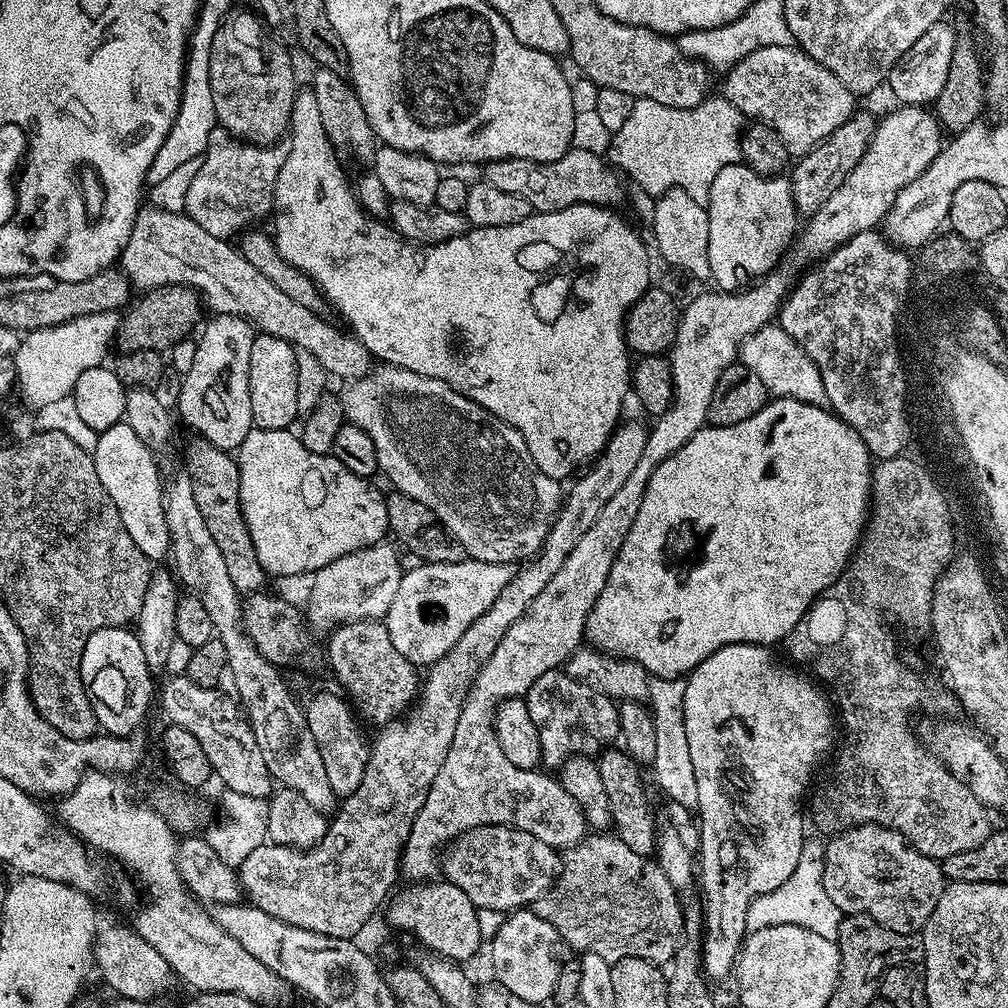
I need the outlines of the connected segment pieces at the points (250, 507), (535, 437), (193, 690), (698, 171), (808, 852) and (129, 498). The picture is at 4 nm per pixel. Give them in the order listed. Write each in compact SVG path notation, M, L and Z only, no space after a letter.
M254 426L240 443L236 464L240 467L240 509L254 542L254 554L258 554L258 562L269 577L307 577L322 570L322 566L330 566L334 558L381 543L389 535L386 499L382 492L380 496L372 482L346 470L335 456L306 450L295 431Z
M310 90L297 91L292 107L291 136L288 157L286 162L282 162L282 170L278 170L278 182L272 195L274 217L276 216L276 249L278 254L282 254L282 258L286 258L286 262L315 280L316 287L324 293L325 301L340 311L341 318L345 320L343 323L362 342L362 346L366 346L369 354L377 361L414 370L430 378L438 378L514 426L514 430L522 434L530 450L530 458L538 462L538 470L555 480L563 481L564 476L570 475L583 460L591 461L599 456L621 423L620 411L624 408L624 399L630 396L630 349L624 340L624 318L650 287L648 248L616 210L599 204L575 204L557 212L536 212L522 222L514 222L510 226L469 227L458 238L450 238L437 244L418 245L411 240L405 240L387 223L378 222L372 228L373 217L356 201L355 191L350 187L349 180L347 182L344 178L344 172L336 161L337 149L322 126L322 110L318 110L318 102Z
M187 674L165 680L164 689L158 692L158 704L160 702L164 707L171 723L190 730L190 734L198 738L206 758L210 758L215 779L220 779L231 794L246 794L246 798L268 800L274 791L274 781L270 770L266 770L262 750L258 750L258 742L237 701L231 695L223 696L220 688L207 688L190 682Z
M720 94L709 95L693 108L671 108L662 106L662 102L636 98L632 102L630 118L626 118L622 130L618 130L613 135L610 152L611 155L616 155L615 163L619 171L626 172L631 177L631 183L640 185L646 194L657 197L663 192L679 190L690 194L694 202L707 205L710 186L714 186L714 178L718 178L718 170L731 164L741 163L740 137L745 127L744 113L738 111Z
M805 841L799 864L795 867L794 874L790 876L776 890L766 895L757 896L747 911L748 931L766 929L767 926L796 925L803 929L811 930L824 938L835 940L844 913L838 910L828 894L826 894L822 874L824 873L824 849L821 842Z
M123 422L110 426L99 433L96 438L96 449L92 454L94 470L98 470L98 482L106 489L106 494L114 498L114 506L118 506L118 518L122 518L122 526L126 526L126 534L134 538L134 546L142 550L148 559L159 562L169 555L172 547L172 535L166 526L164 513L164 489L162 475L156 465L153 449L147 448Z

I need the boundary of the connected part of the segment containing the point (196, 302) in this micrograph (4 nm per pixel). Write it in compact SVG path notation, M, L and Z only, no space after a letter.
M174 284L167 288L153 288L145 291L141 296L144 297L136 305L133 303L123 313L120 328L116 331L114 344L120 352L133 352L149 348L164 354L175 348L181 340L189 339L193 335L192 331L194 331L193 333L197 331L198 325L201 323L202 296L196 289L182 284Z

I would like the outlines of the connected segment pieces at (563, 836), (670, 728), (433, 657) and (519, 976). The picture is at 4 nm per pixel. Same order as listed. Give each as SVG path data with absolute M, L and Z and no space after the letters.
M918 104L896 106L896 109L885 120L881 119L877 123L876 133L872 135L866 154L862 154L862 162L858 162L854 166L854 170L850 170L850 174L842 182L842 186L838 186L838 190L834 190L834 194L830 194L830 198L826 198L826 202L822 202L818 211L807 217L805 224L808 225L805 228L803 225L802 231L797 235L790 251L771 272L765 272L755 283L743 290L711 290L712 292L704 292L701 296L694 297L688 305L683 305L679 330L676 331L676 341L670 349L672 406L664 411L662 418L655 421L656 425L651 425L648 428L648 441L642 450L642 458L638 458L638 466L634 466L630 478L626 478L626 482L622 482L622 487L616 491L614 498L610 498L606 502L606 506L602 506L602 514L598 514L598 518L594 518L594 526L590 526L590 530L586 530L586 534L582 534L582 538L578 538L578 546L574 546L574 550L570 550L566 562L562 562L562 570L558 570L558 574L554 574L554 578L550 578L550 582L546 582L542 594L538 594L538 598L534 598L534 602L524 611L522 618L518 618L518 622L514 622L514 626L510 626L510 630L506 630L506 634L500 639L494 654L489 658L488 663L481 666L479 674L472 681L458 714L458 726L454 729L454 742L450 742L450 750L446 750L446 758L442 758L442 766L438 766L438 774L426 794L426 802L422 802L422 810L418 810L410 834L404 841L402 872L403 875L405 872L409 876L409 881L431 881L433 879L432 859L435 856L437 859L438 853L445 847L446 842L463 836L471 828L505 824L511 828L524 830L526 834L534 834L534 838L546 842L546 846L557 850L574 848L585 839L586 833L584 831L588 832L590 827L584 820L578 802L574 802L572 796L564 795L559 779L555 775L545 774L540 770L527 772L514 766L514 762L510 762L510 758L506 758L494 727L494 713L498 705L509 698L527 697L530 686L534 686L534 682L538 682L538 678L542 678L542 674L564 666L573 652L581 647L582 639L585 637L584 627L588 621L588 615L606 586L610 566L614 566L614 558L618 554L626 534L630 534L630 526L634 526L634 518L638 518L638 506L642 506L642 498L646 494L650 474L654 474L654 470L659 464L666 462L666 458L670 458L670 454L674 454L679 448L686 446L686 442L690 442L690 438L694 438L694 434L698 434L701 428L708 424L708 411L710 410L710 402L714 398L714 390L718 386L722 374L730 365L737 363L740 345L748 337L753 336L759 328L763 328L765 324L771 324L777 319L780 306L791 292L798 274L823 260L825 256L831 254L838 246L845 244L850 238L854 238L854 234L873 231L877 227L876 223L879 220L881 223L887 217L888 211L892 209L892 203L900 191L914 178L922 175L930 166L930 162L934 162L934 158L940 152L945 140L946 136L942 131L941 121L935 111Z
M649 679L647 703L650 705L658 740L658 754L654 765L654 771L657 772L656 784L669 796L667 799L671 803L695 809L698 802L698 782L694 779L694 761L690 759L690 746L686 742L685 698L686 683L683 679Z
M465 558L458 562L438 562L429 564L420 562L417 568L408 568L398 582L398 594L394 594L394 602L390 602L390 610L382 623L388 628L390 642L398 649L398 654L417 666L431 666L437 664L442 657L466 634L466 630L480 617L494 606L494 602L502 590L512 581L514 572L509 565L491 564Z
M534 910L513 911L511 914L505 915L502 926L490 937L492 944L492 972L495 983L506 986L506 990L518 994L518 998L526 998L526 1002L534 1002L536 1005L543 1005L545 1002L551 1001L554 994L554 985L558 982L558 974L562 967L562 960L556 957L556 947L561 947L562 941L558 930L554 930L554 926L550 926L550 922L546 922L546 918L542 918Z

